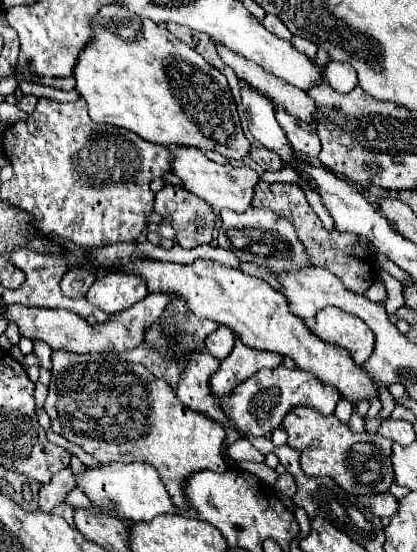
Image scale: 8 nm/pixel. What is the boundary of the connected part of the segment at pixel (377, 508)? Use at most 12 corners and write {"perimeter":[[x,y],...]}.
{"perimeter":[[392,493],[366,497],[378,517],[392,517],[398,499]]}

